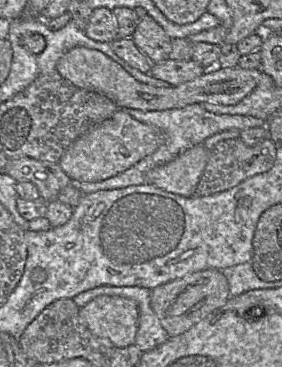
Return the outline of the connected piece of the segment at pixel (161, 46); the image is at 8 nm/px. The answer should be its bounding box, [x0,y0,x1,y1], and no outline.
[131,16,172,64]

